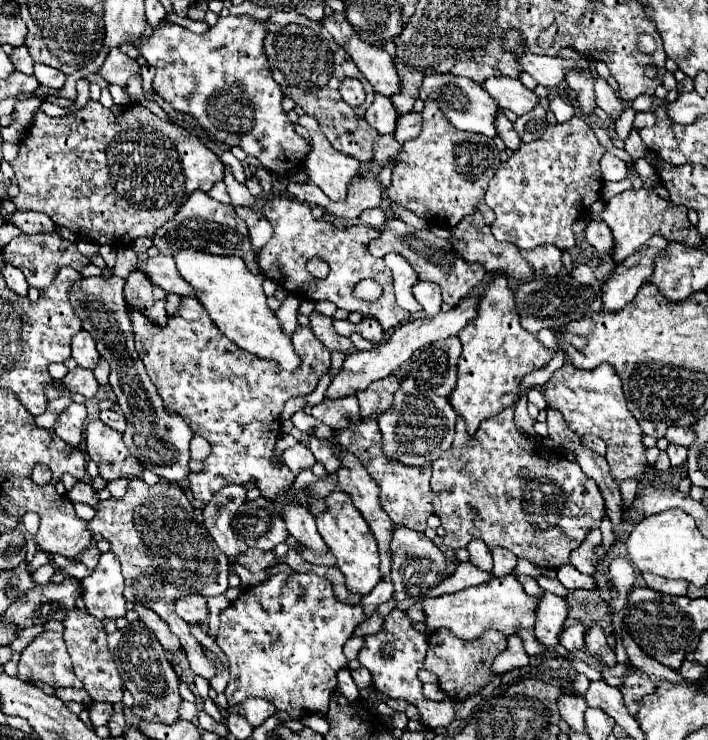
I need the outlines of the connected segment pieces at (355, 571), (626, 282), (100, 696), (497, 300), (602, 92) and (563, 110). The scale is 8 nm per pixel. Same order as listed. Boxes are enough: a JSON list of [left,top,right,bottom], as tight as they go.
[[317,492,381,592],[603,234,669,312],[63,610,123,702],[451,274,553,432],[595,76,623,120],[549,96,579,122]]

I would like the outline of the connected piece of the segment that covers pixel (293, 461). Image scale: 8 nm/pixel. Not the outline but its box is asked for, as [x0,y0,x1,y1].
[283,442,315,476]

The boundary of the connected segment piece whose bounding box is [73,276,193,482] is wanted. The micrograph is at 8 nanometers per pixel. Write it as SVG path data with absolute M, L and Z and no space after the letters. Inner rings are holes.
M119 276L81 278L81 282L73 286L73 306L77 306L77 316L83 320L83 330L87 330L95 338L101 358L111 366L109 384L127 418L127 430L123 432L125 446L141 462L143 468L149 468L163 480L181 482L191 472L189 440L193 438L193 434L183 418L165 414L163 400L145 372L145 366L133 346L133 330L125 314L123 286L125 280Z

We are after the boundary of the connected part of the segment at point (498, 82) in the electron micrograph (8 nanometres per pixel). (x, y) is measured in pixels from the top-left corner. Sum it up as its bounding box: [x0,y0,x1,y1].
[481,76,539,116]

